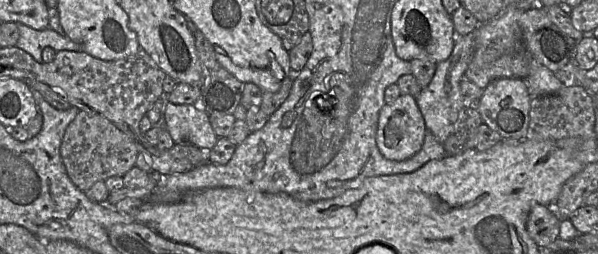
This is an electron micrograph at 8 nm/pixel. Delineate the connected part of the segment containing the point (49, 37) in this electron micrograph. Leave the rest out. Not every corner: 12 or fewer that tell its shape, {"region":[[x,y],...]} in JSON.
{"region":[[17,23],[16,46],[43,63],[42,51],[82,51],[79,43],[50,27]]}

